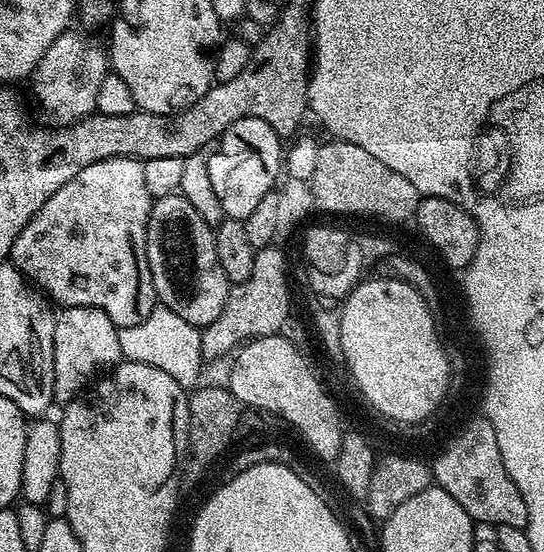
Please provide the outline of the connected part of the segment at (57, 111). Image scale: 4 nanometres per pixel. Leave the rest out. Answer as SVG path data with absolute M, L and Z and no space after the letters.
M75 30L63 31L29 76L31 91L40 109L55 125L76 123L78 119L96 114L97 88L109 73L108 52L104 48L102 51L89 36Z

